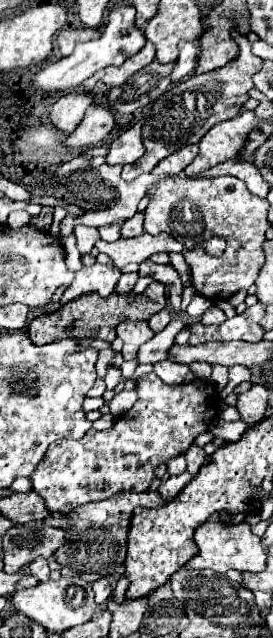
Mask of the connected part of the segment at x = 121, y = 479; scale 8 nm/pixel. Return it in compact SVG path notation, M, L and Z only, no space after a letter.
M149 373L137 381L137 393L139 399L135 401L135 405L125 415L121 415L111 429L105 431L89 429L81 439L63 439L47 449L45 457L31 473L31 485L33 491L37 491L45 499L45 505L51 513L67 515L79 505L109 499L117 491L137 491L137 493L147 491L151 481L155 479L155 469L167 463L171 457L185 453L193 445L193 439L209 429L211 419L215 417L215 413L218 413L218 408L215 406L215 401L218 401L217 389L213 387L211 381L205 379L167 385L155 373Z

